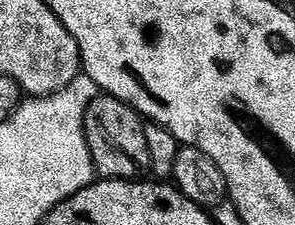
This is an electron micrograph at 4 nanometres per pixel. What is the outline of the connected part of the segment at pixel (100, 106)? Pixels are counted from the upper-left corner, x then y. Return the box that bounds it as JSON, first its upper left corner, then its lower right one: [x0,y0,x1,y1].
[86,95,145,181]

